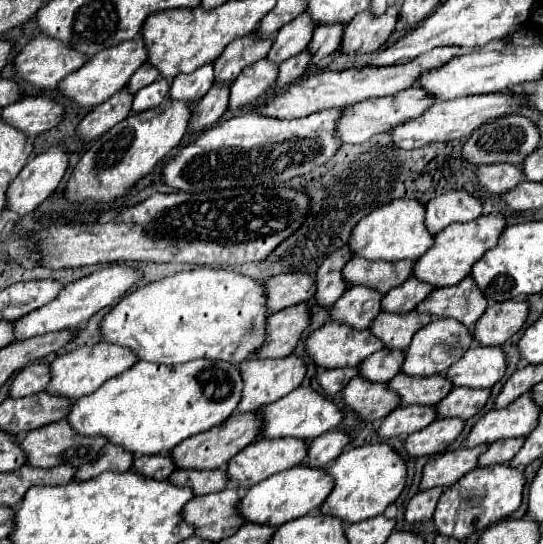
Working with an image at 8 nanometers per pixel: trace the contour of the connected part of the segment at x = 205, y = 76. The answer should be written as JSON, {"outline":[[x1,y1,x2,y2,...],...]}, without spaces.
{"outline":[[211,65,199,67,199,71,195,71,195,75,179,75,179,79,173,79,169,99,189,101,193,105,211,87,213,87,213,67]]}

